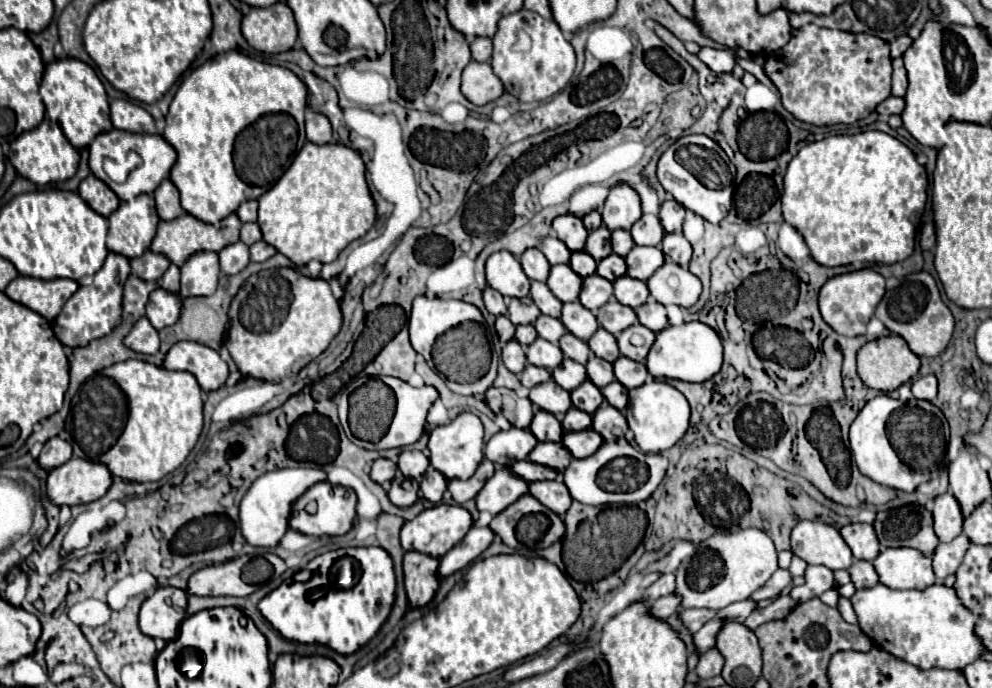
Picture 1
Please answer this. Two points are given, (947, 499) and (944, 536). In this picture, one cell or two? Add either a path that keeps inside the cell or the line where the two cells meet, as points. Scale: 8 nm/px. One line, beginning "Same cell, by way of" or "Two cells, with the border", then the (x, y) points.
Same cell, by way of (942, 518)

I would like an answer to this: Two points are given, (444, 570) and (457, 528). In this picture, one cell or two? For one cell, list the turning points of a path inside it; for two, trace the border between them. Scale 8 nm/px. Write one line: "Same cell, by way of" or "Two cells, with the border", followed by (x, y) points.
Two cells, with the border (439, 559), (446, 556), (447, 552), (450, 552), (451, 548), (454, 548), (455, 544), (458, 544), (465, 537), (469, 528), (475, 525)

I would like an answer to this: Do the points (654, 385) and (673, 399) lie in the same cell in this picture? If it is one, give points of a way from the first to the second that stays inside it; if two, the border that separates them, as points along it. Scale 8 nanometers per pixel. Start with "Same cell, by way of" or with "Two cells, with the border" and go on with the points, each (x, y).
Same cell, by way of (663, 390)

